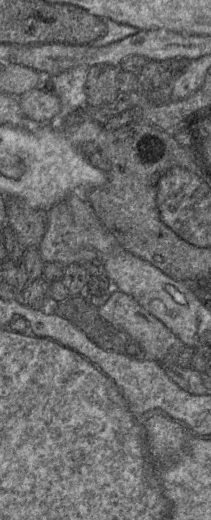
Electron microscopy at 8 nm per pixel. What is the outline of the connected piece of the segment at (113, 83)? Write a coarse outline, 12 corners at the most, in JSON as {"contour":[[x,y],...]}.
{"contour":[[94,65],[85,83],[87,103],[100,107],[120,91],[119,67]]}

